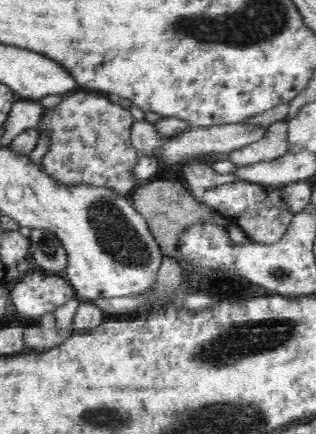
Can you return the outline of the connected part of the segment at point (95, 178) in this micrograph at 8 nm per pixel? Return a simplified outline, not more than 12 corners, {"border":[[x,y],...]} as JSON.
{"border":[[77,90],[45,109],[41,170],[58,186],[140,185],[132,113]]}

